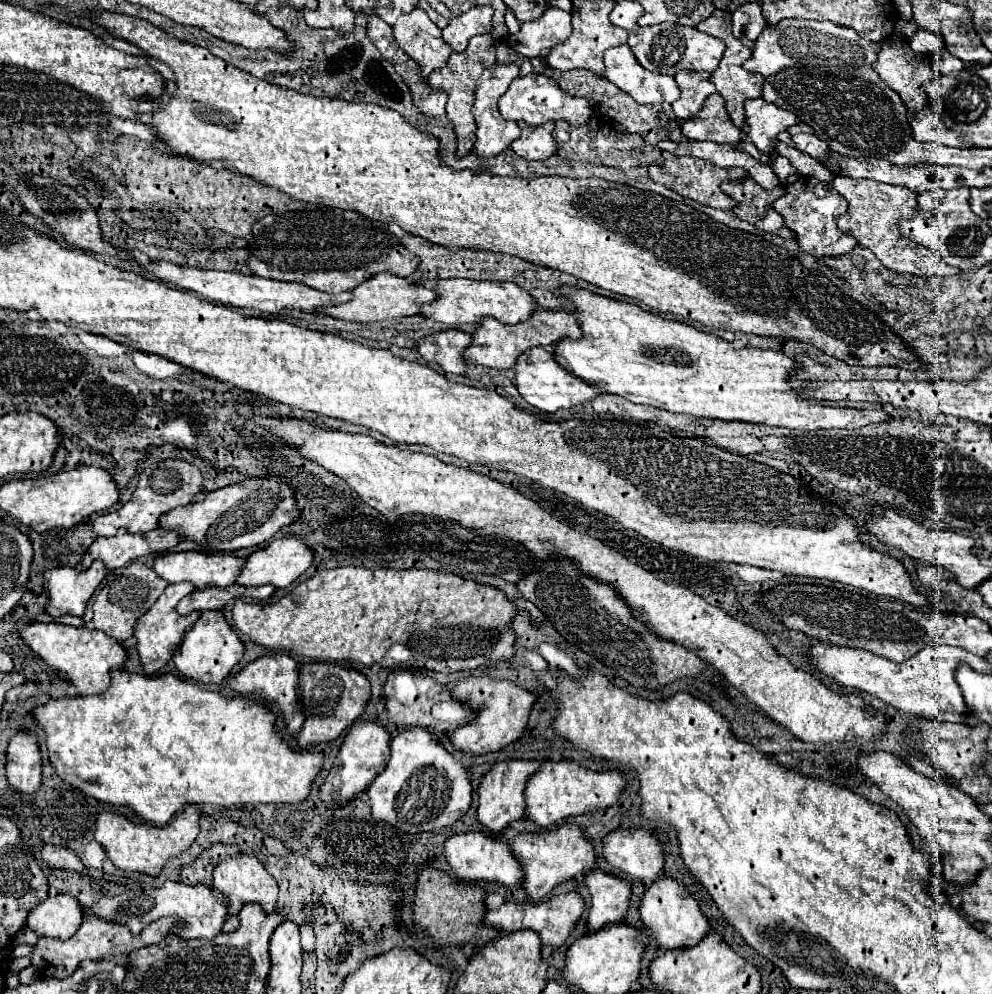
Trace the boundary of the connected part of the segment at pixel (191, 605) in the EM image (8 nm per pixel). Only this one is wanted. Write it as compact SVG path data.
M232 584L228 588L206 588L206 590L194 590L192 594L184 596L178 604L178 614L186 616L190 612L204 612L204 610L222 610L224 604L228 604L232 598L240 598L244 586Z

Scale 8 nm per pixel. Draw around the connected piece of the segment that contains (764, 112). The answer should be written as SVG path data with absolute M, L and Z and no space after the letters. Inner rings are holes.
M762 98L748 100L744 108L746 108L746 122L748 122L748 138L756 144L756 148L762 154L768 154L770 162L774 162L774 158L778 158L776 152L776 146L780 144L778 134L798 124L800 122L798 116L774 104L766 104L762 102Z

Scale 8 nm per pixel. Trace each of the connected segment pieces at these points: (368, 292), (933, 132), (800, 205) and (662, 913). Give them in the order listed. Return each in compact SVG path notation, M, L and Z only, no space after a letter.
M388 272L374 274L372 278L364 280L360 286L356 286L350 294L352 294L352 300L330 306L328 310L322 310L322 312L326 316L340 318L340 320L350 320L350 322L358 322L358 324L374 324L374 322L382 322L382 320L400 318L400 316L414 316L414 314L418 314L422 304L432 302L436 298L434 292L430 292L424 286L416 286L410 278L398 278Z
M926 106L922 110L910 112L910 126L912 126L914 138L918 142L940 142L944 146L956 146L956 148L972 148L974 146L970 142L962 142L958 138L958 134L948 130L934 112L926 110Z
M802 176L794 184L784 186L784 188L786 188L786 194L780 196L772 206L784 218L784 226L796 234L798 244L806 254L840 256L840 254L852 252L858 246L858 242L854 238L842 234L836 228L836 218L840 214L846 214L848 202L830 184L810 178L810 176Z
M658 878L642 896L640 900L640 920L644 922L646 928L652 930L654 938L658 940L660 950L674 950L674 948L684 948L684 946L694 946L704 938L708 932L708 920L700 912L698 902L682 890L682 886L672 880L672 878Z

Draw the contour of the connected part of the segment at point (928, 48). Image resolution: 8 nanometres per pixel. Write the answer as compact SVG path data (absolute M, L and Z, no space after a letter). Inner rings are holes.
M922 28L922 32L918 32L918 34L914 34L914 38L910 38L908 44L914 52L928 56L934 55L945 47L942 38L926 28Z

